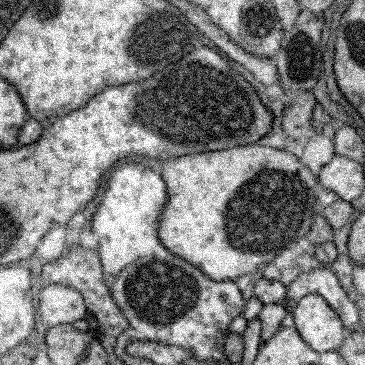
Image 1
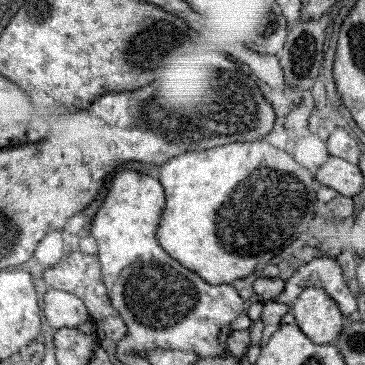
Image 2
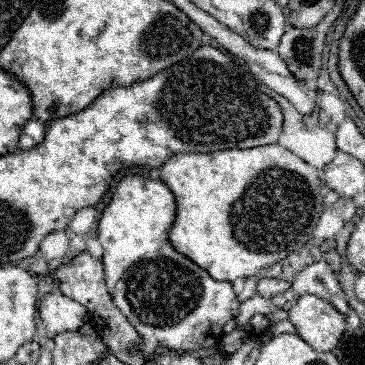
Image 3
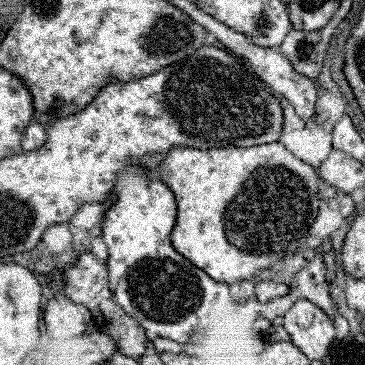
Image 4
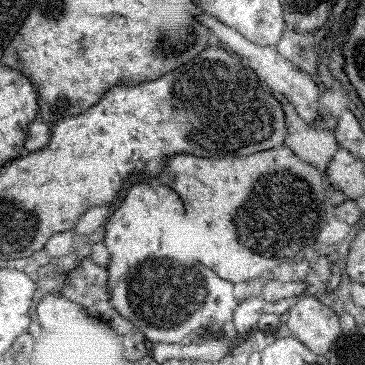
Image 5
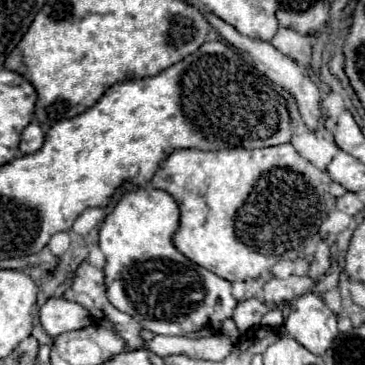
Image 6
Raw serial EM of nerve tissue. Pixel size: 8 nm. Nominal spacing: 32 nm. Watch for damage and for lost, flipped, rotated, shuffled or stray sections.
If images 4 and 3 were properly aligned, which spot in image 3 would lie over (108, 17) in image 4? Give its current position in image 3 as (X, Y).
(112, 17)

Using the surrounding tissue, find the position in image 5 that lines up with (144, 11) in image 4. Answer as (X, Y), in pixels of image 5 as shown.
(150, 15)

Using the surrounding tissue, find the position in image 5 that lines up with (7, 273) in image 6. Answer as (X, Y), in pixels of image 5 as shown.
(4, 273)

